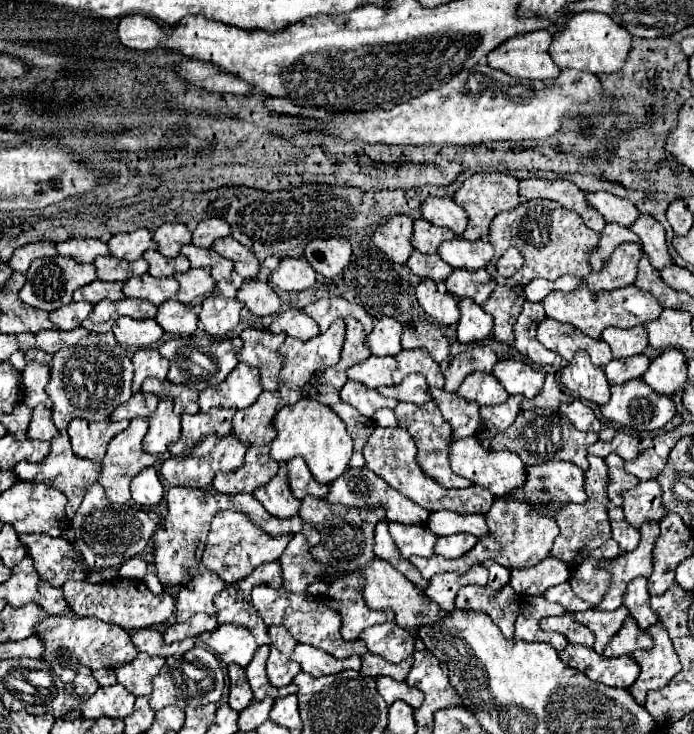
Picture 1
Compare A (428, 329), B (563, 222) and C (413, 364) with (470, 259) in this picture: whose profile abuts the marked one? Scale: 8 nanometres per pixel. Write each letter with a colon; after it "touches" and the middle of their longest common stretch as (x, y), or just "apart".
A: apart
B: touches (492, 247)
C: apart

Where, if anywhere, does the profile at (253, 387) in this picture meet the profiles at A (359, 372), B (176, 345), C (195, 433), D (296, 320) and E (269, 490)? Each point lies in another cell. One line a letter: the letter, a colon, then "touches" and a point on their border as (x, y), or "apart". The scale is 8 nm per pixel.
A: apart
B: touches (220, 381)
C: touches (219, 406)
D: apart
E: apart

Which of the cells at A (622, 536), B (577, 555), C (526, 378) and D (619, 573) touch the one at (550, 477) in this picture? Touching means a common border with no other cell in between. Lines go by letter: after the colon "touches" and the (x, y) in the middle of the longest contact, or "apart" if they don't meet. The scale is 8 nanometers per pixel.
A: apart
B: touches (584, 490)
C: apart
D: apart

